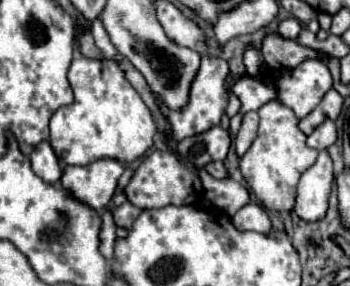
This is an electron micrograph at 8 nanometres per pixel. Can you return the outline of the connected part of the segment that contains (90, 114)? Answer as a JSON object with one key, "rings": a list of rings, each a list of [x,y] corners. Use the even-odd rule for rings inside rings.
{"rings":[[[78,54],[68,70],[68,80],[74,90],[74,102],[52,116],[48,138],[58,148],[62,164],[86,166],[100,158],[134,162],[154,144],[156,122],[116,60],[102,54],[96,58]]]}

